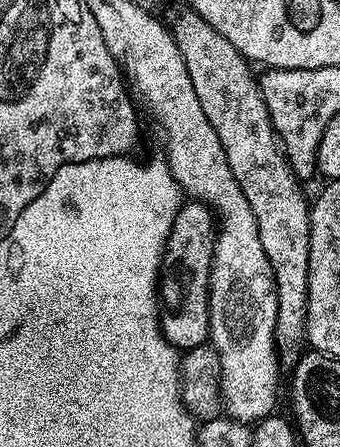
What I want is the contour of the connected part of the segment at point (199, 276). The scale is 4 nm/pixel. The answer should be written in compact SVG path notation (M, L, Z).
M194 200L184 201L179 207L177 220L173 222L171 234L167 238L167 246L163 249L163 264L159 275L159 327L163 329L165 340L173 344L175 349L186 352L204 345L211 337L209 324L209 296L211 295L211 265L215 251L217 219L210 206Z

